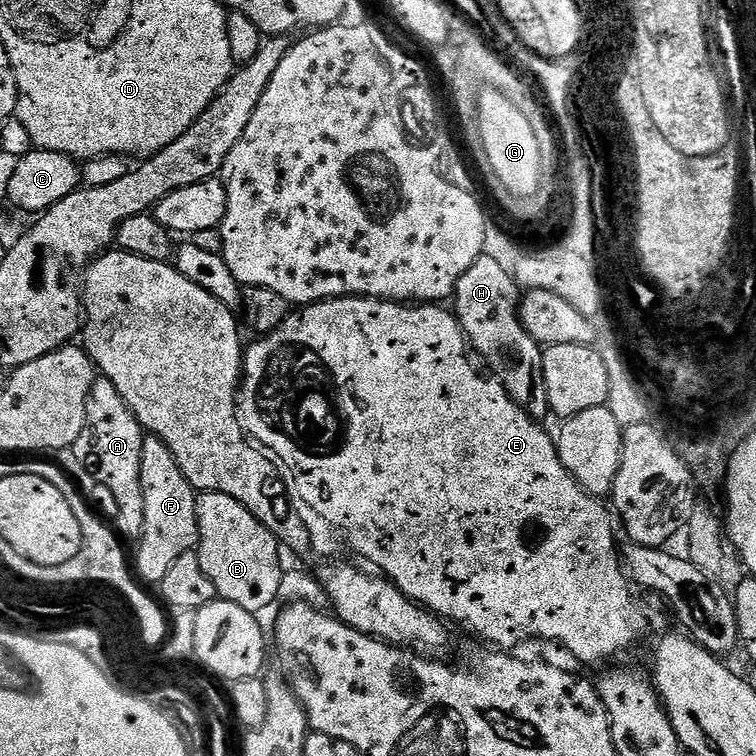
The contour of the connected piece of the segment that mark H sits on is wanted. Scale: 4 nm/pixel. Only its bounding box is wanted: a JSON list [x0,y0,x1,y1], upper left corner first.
[454,255,550,421]

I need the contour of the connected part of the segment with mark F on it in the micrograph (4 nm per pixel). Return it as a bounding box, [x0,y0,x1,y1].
[134,435,199,586]

